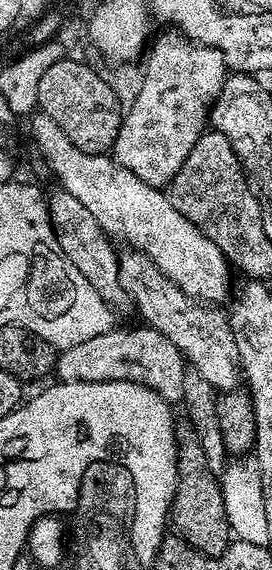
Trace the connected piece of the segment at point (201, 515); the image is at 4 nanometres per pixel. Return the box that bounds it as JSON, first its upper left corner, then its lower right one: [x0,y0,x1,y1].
[168,403,230,550]

